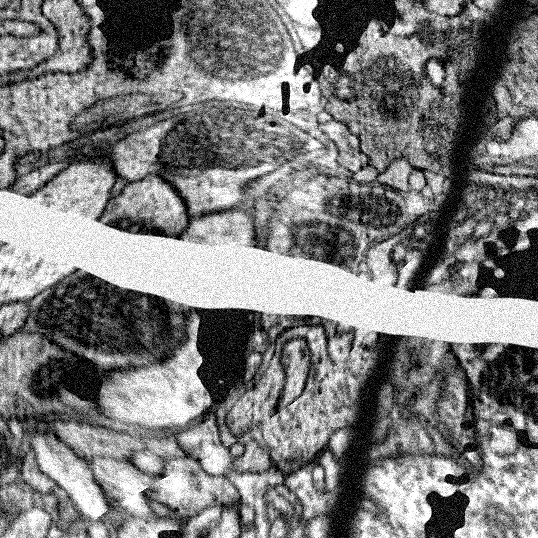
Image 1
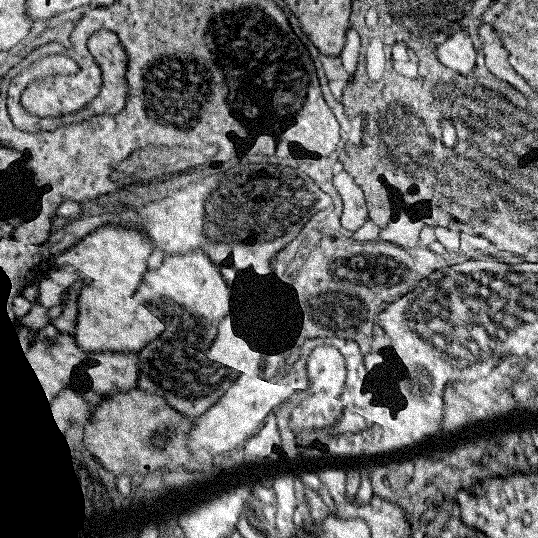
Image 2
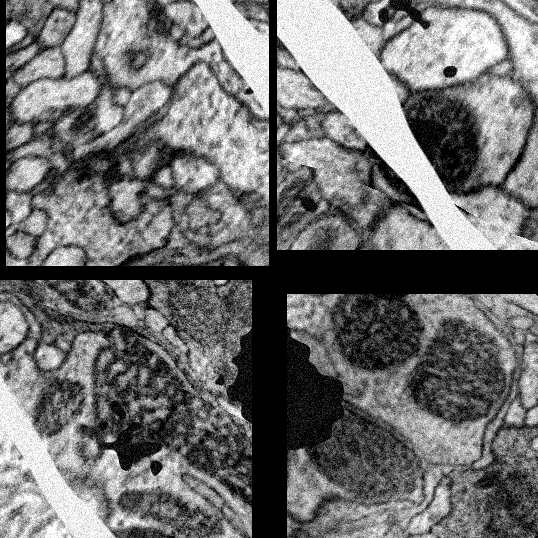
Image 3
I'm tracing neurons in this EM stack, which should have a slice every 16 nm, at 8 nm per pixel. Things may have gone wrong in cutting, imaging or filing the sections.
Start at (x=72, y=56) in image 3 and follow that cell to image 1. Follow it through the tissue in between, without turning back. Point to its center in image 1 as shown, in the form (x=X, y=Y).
(x=67, y=469)

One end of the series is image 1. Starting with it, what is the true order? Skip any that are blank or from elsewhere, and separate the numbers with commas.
1, 2, 3

